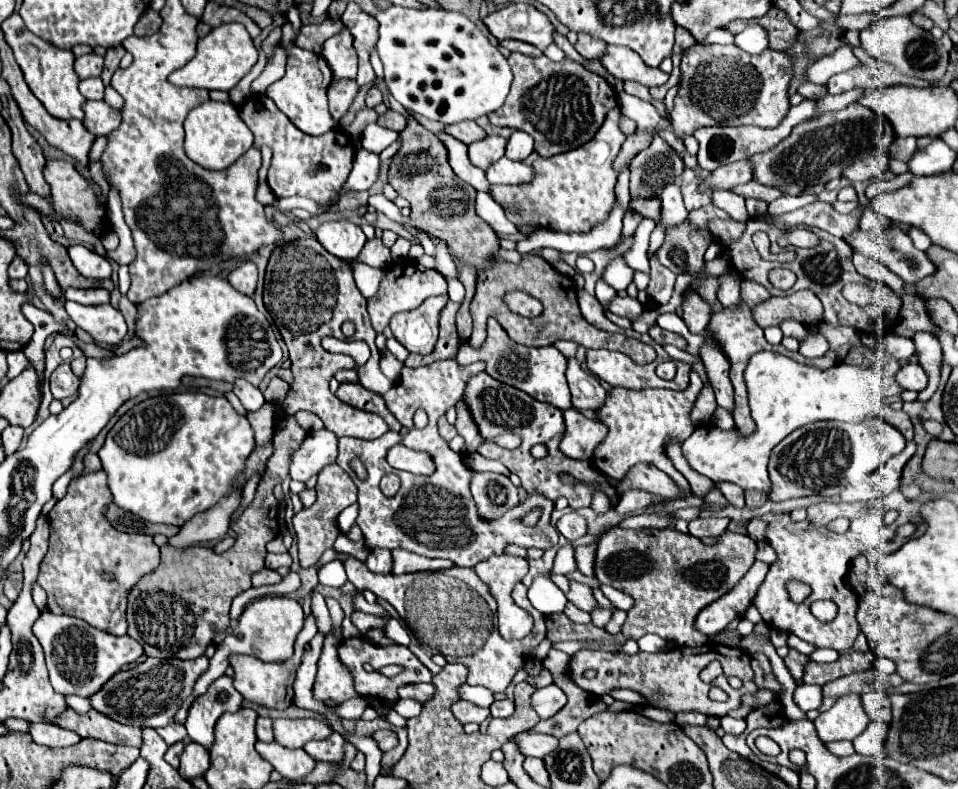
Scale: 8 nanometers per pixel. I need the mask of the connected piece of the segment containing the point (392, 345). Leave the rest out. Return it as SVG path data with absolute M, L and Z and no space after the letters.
M390 337L390 339L386 339L386 347L390 349L390 353L396 357L396 359L400 359L400 361L404 361L406 357L408 357L408 351L406 351L406 347L404 345L400 345L394 337Z

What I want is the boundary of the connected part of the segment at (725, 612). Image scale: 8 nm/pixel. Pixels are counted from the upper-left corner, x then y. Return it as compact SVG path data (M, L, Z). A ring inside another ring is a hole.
M756 561L750 567L750 571L742 577L738 587L734 587L734 591L726 593L722 599L716 599L714 603L710 603L710 607L704 607L700 611L698 631L702 631L708 637L716 637L720 631L726 629L730 621L740 619L750 607L754 595L758 593L758 587L762 585L766 573L768 565Z

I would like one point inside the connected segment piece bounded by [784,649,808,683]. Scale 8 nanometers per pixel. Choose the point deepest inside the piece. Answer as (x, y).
(795, 661)

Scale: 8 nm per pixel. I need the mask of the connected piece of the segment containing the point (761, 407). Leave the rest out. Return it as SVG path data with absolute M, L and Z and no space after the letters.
M760 351L750 357L744 371L744 379L750 395L750 409L756 429L752 435L744 437L736 429L722 431L710 423L698 425L694 433L682 443L684 457L690 467L700 475L712 479L714 483L728 481L742 489L770 491L768 479L768 459L772 449L792 431L814 423L814 421L864 421L874 407L874 399L868 393L868 383L872 381L874 369L856 365L834 365L830 369L818 369L802 365L790 357L772 351Z

